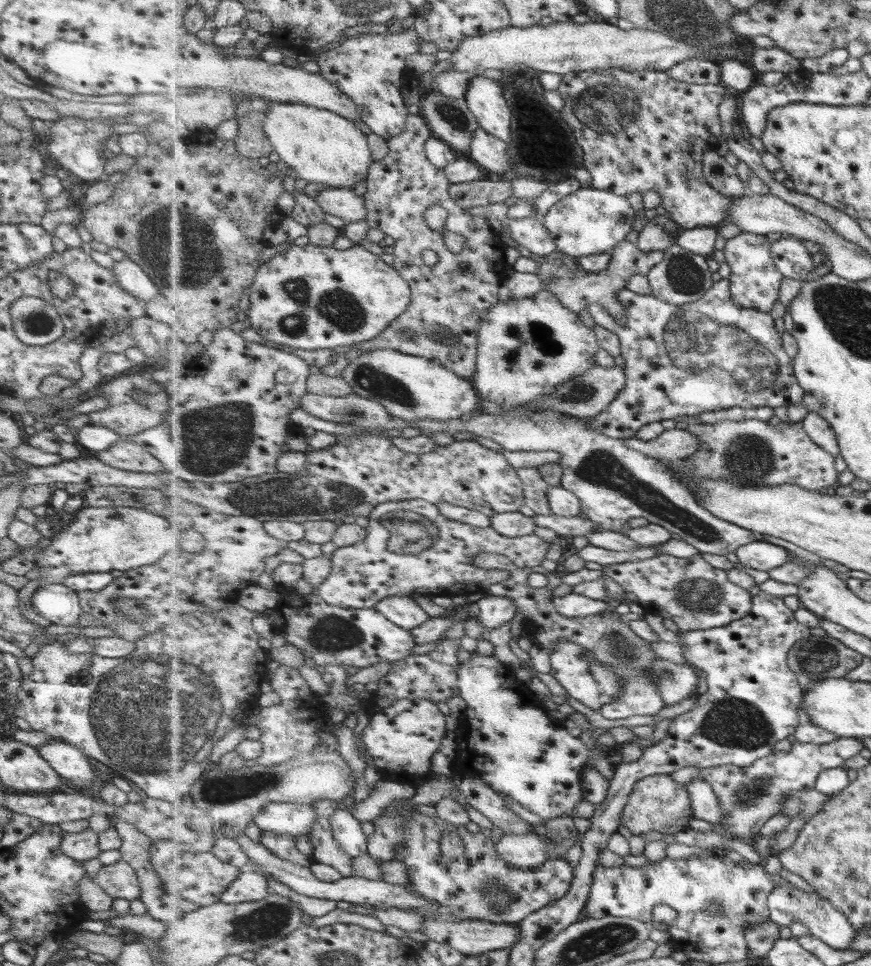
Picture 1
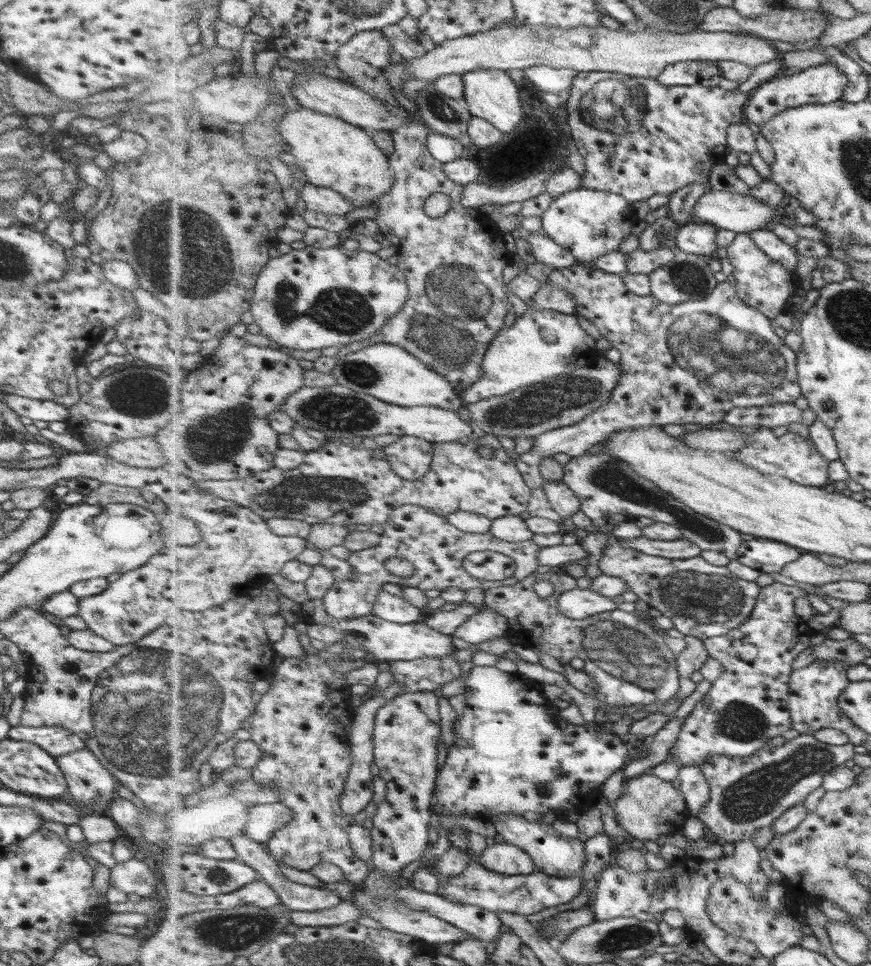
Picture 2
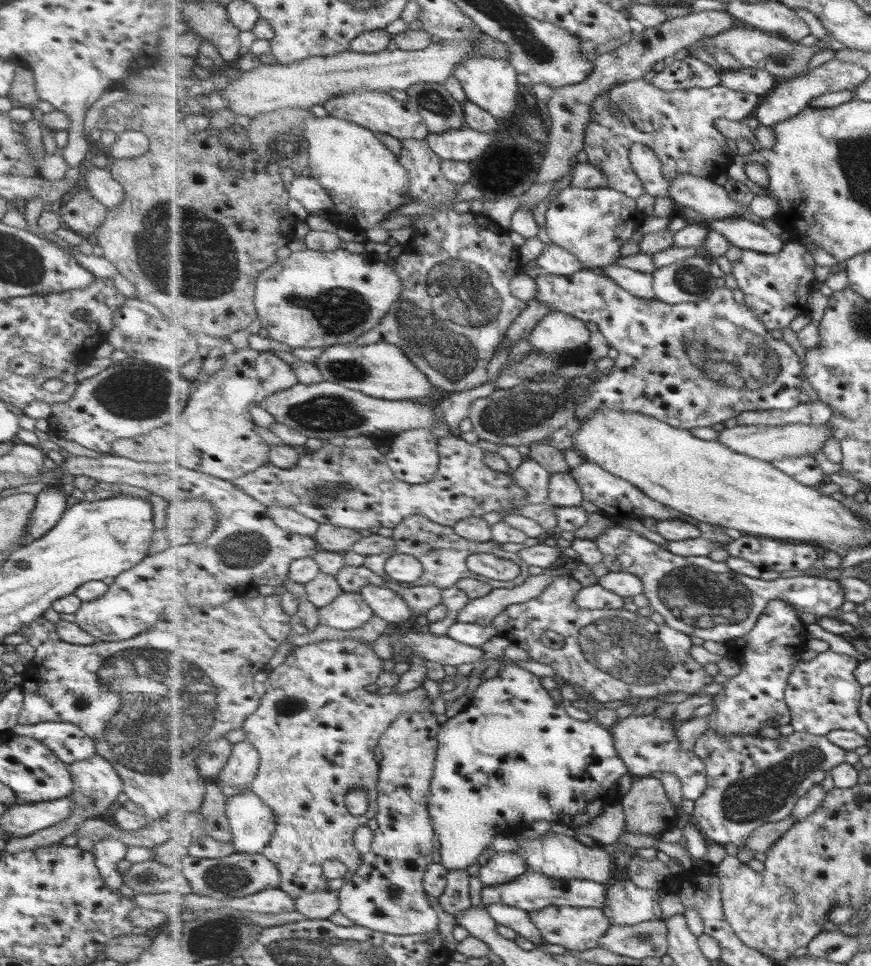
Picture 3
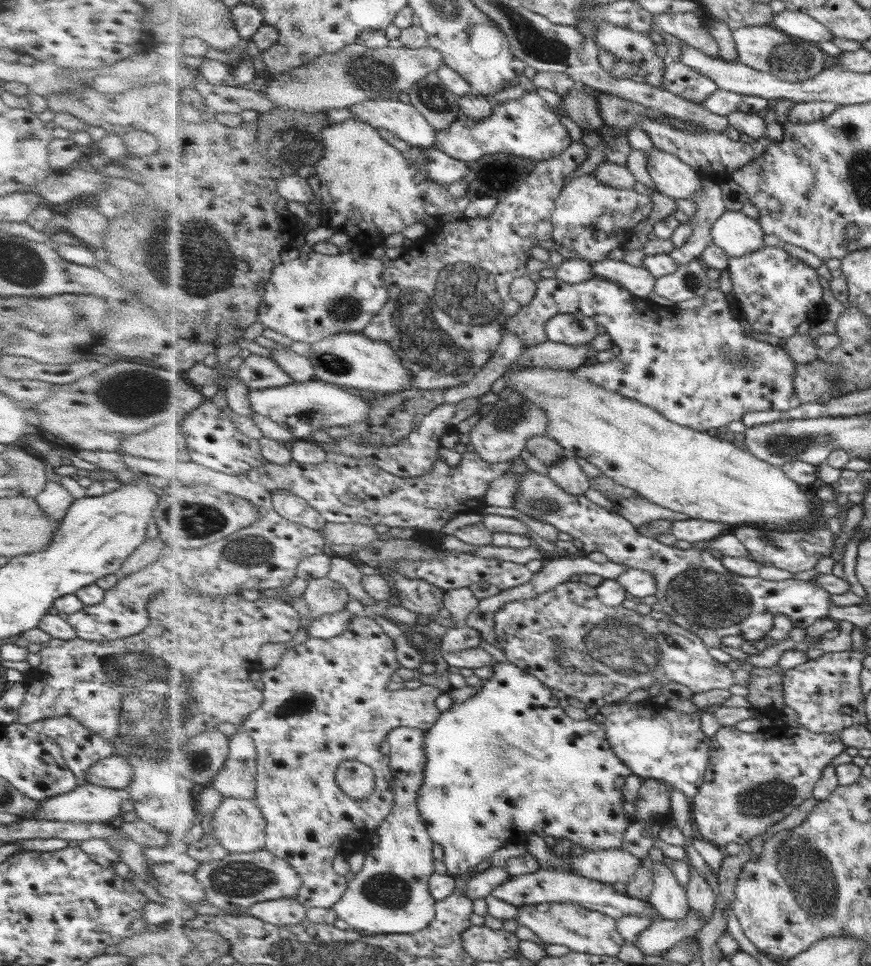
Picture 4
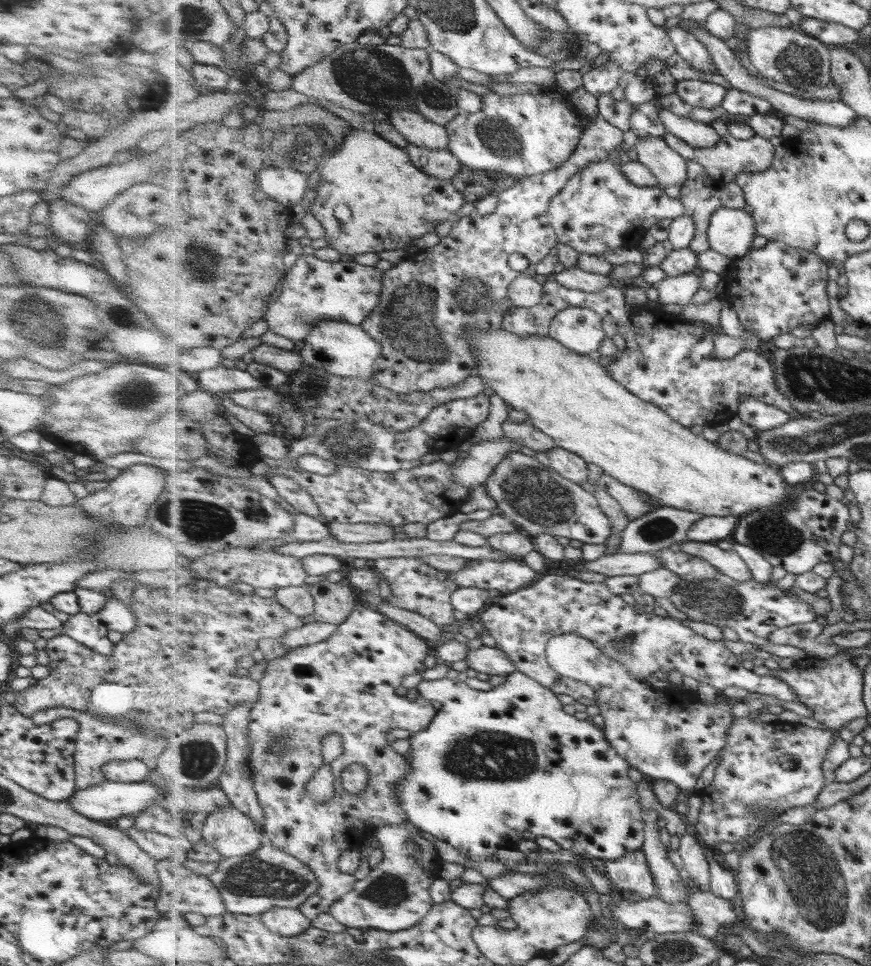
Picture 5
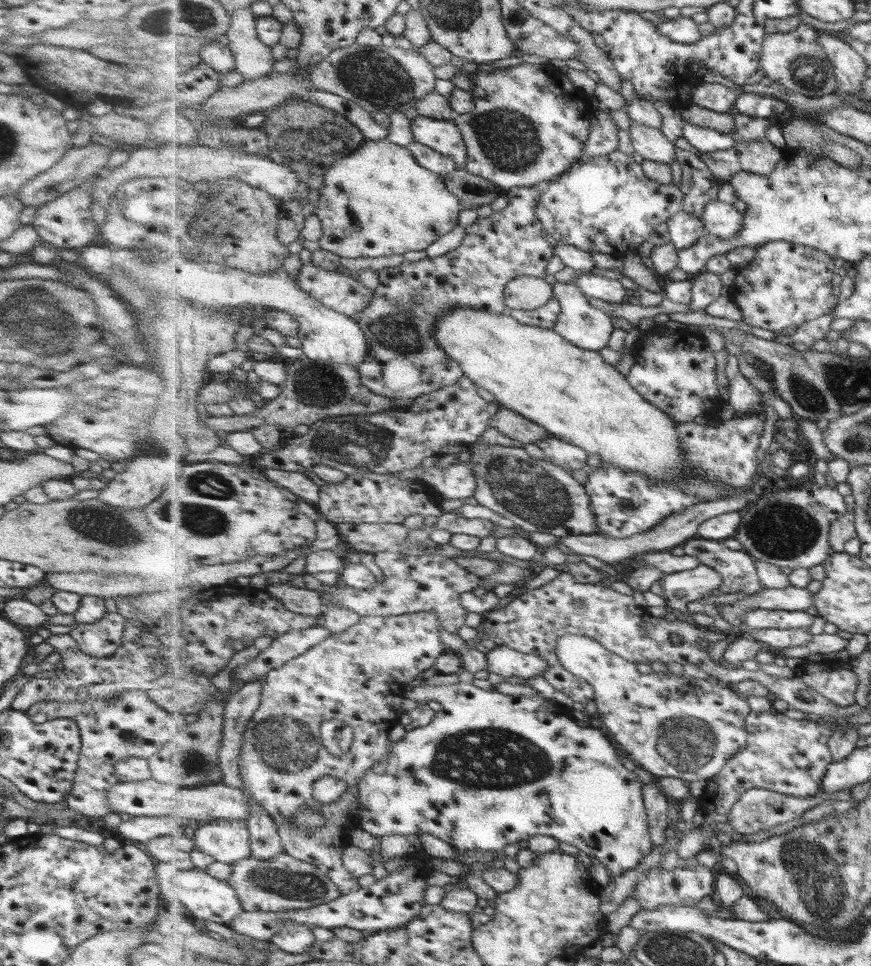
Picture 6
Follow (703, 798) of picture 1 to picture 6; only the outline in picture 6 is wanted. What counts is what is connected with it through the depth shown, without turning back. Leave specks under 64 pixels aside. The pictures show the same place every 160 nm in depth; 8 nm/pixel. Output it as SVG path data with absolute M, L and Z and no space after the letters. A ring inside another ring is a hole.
M565 635L556 648L562 665L575 676L583 678L596 690L594 703L597 714L614 740L622 746L629 758L647 772L661 777L679 778L686 783L709 780L719 775L737 752L745 751L748 744L748 720L751 706L734 687L693 678L693 674L654 672L642 674L634 662L611 652L597 640L581 635Z

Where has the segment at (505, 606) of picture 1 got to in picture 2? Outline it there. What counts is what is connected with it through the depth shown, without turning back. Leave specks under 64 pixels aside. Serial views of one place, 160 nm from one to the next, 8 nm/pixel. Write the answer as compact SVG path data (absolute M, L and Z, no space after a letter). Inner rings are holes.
M485 606L481 612L467 619L457 630L454 636L473 645L487 642L489 639L508 634L508 621L500 612Z

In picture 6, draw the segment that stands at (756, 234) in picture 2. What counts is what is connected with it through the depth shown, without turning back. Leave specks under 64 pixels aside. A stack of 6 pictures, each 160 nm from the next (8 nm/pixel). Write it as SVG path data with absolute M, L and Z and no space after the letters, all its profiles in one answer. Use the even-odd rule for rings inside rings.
M715 199L706 204L702 221L707 232L731 240L740 235L743 228L743 213L728 202Z

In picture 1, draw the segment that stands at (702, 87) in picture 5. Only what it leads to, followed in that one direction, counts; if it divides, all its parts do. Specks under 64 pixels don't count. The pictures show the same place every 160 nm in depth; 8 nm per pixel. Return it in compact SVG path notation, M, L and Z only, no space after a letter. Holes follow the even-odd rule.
M713 57L692 58L684 60L673 66L668 71L673 79L697 83L697 84L719 84L721 80L720 65L718 60Z

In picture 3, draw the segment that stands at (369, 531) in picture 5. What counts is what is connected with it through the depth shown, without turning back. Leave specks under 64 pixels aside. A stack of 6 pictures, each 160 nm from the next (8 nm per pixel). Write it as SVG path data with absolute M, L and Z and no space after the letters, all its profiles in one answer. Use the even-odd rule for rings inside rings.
M320 524L319 530L313 538L320 544L320 549L329 552L352 550L353 544L359 542L365 533L357 529L340 527L334 524Z

